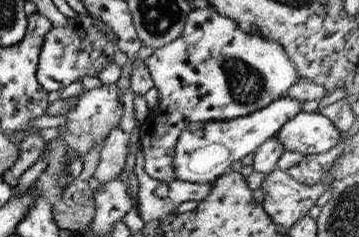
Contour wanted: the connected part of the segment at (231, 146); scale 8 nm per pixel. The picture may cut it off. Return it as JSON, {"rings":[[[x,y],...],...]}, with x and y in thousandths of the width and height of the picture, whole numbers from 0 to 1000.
{"rings":[[[788,405],[708,477],[691,477],[685,494],[526,523],[504,553],[487,616],[482,713],[490,759],[535,772],[596,768],[602,751],[630,734],[652,684],[708,650],[730,603],[786,544],[797,511],[841,473],[841,435],[844,426],[825,414]]]}

